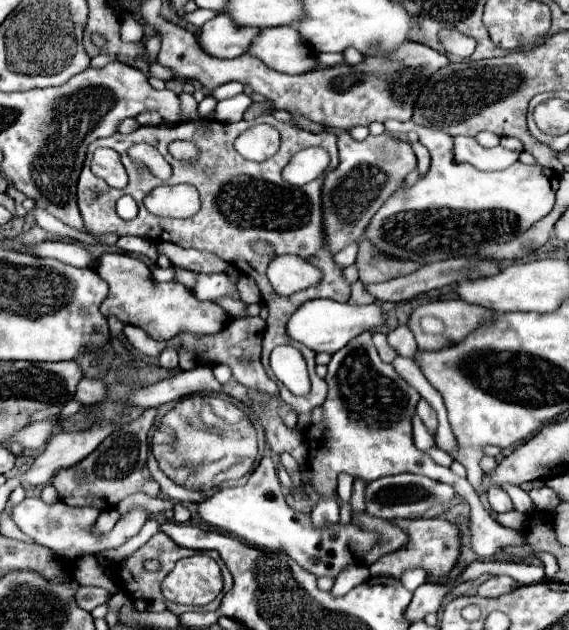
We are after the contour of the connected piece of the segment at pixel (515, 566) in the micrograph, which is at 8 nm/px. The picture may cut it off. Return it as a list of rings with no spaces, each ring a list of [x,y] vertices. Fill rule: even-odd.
[[[479,560],[473,562],[461,576],[461,582],[467,582],[469,578],[479,578],[481,574],[507,574],[513,580],[521,582],[521,584],[533,584],[545,578],[545,568],[543,566],[533,566],[533,564],[525,564],[525,562],[511,562],[511,560]]]

